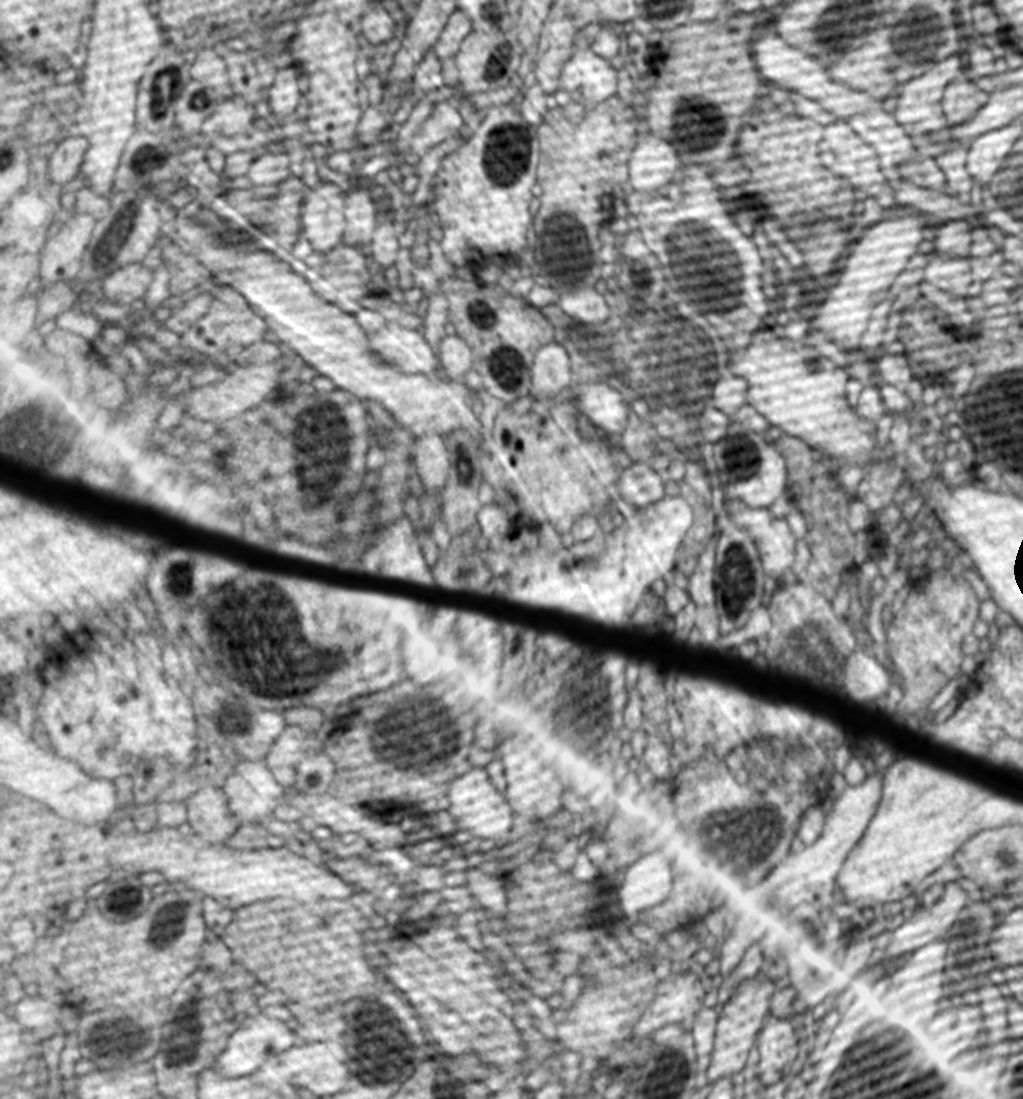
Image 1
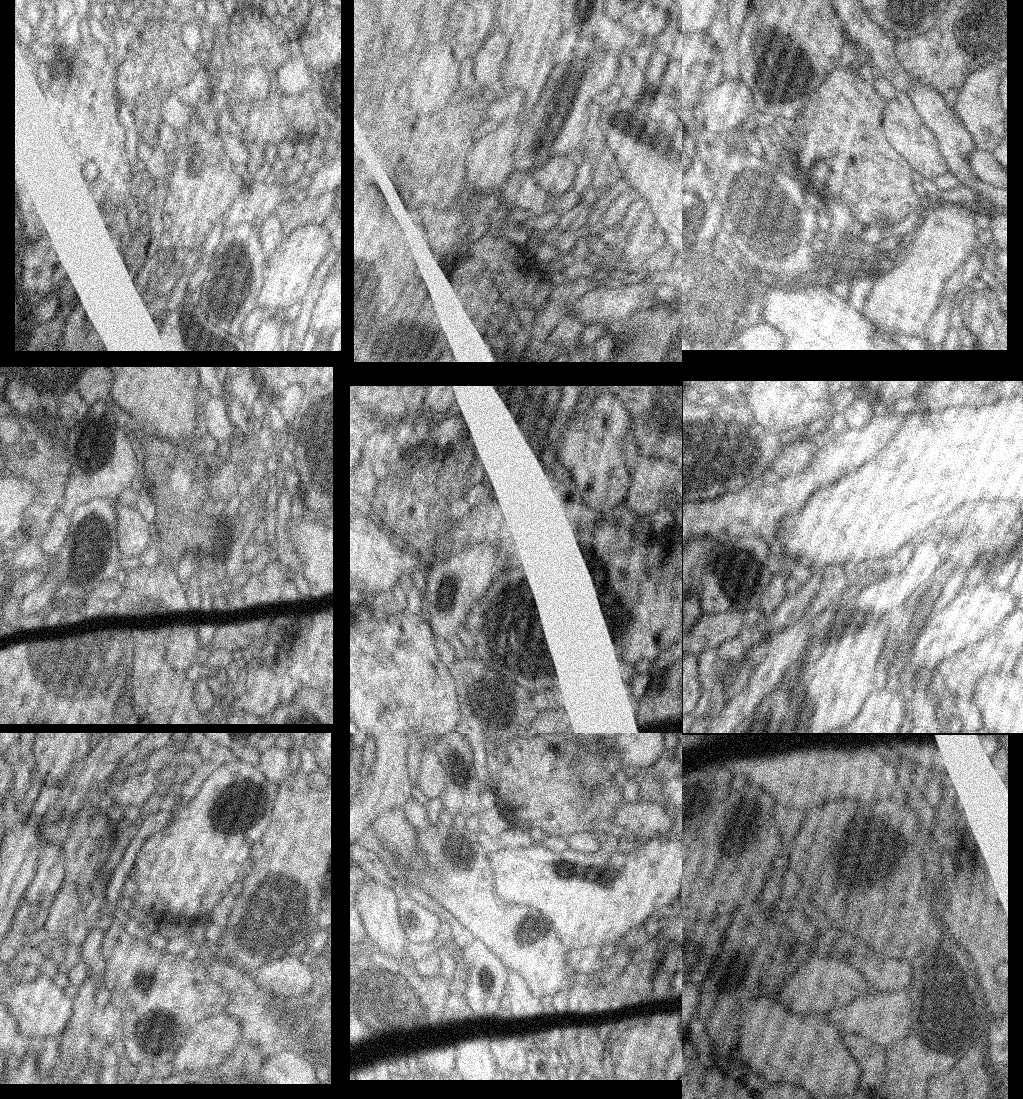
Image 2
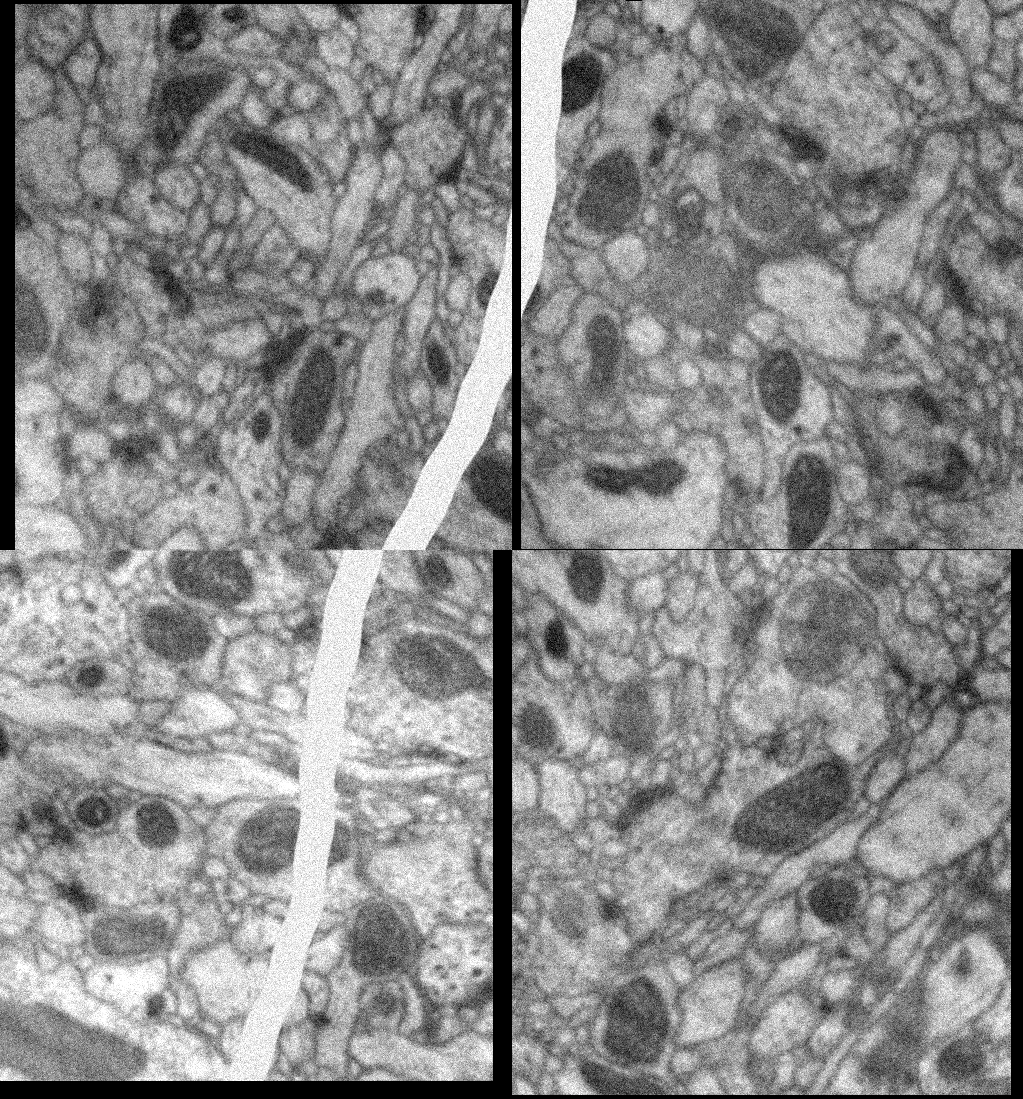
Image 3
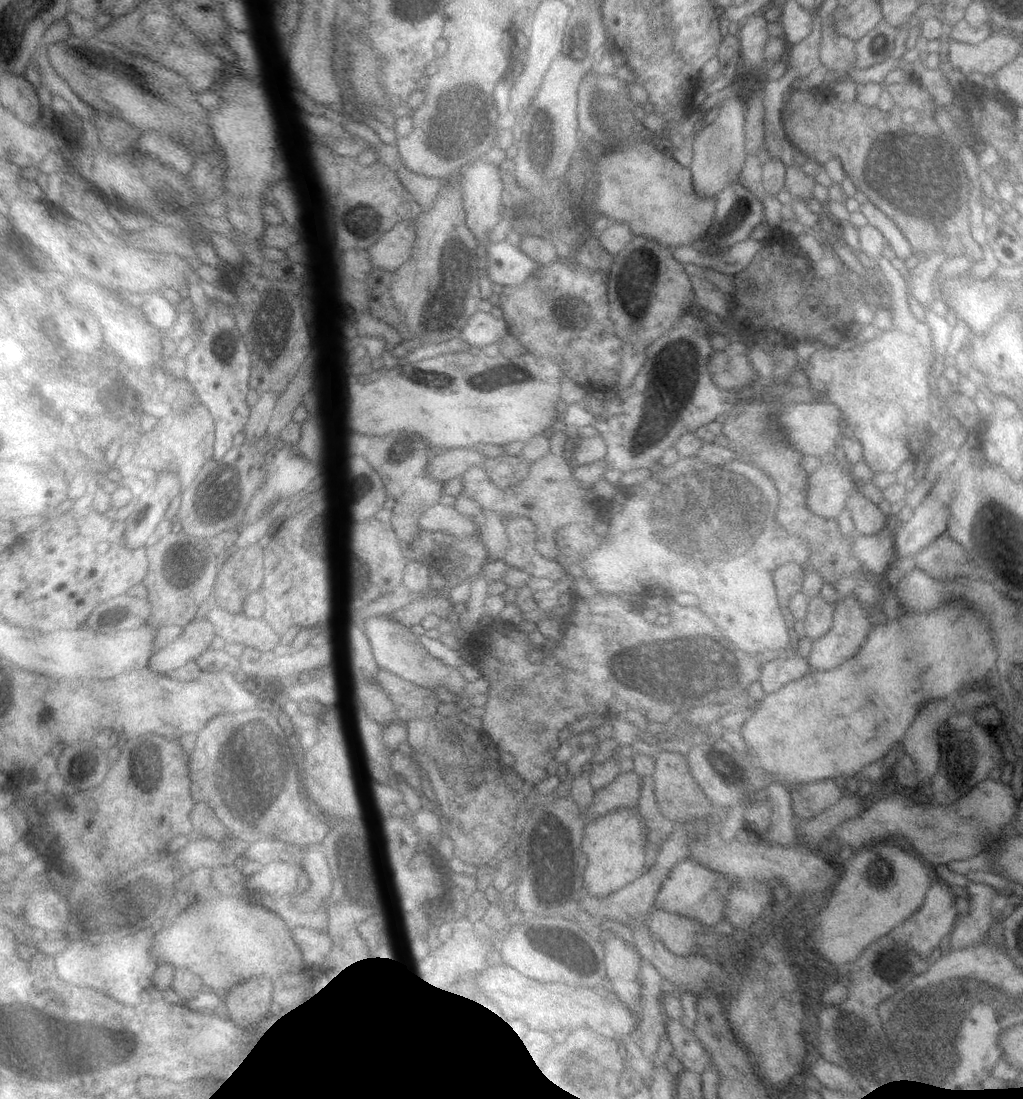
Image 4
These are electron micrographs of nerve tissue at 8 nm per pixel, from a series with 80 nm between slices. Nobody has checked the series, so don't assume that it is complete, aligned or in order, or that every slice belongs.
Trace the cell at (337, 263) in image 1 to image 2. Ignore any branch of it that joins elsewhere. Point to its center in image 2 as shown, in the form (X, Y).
(24, 925)

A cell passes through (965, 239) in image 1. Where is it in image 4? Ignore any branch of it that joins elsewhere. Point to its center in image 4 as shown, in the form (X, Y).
(797, 24)

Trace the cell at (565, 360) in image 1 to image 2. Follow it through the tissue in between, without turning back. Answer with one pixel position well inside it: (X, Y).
(210, 1043)

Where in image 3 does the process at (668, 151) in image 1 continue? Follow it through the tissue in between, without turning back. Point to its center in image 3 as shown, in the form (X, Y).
(706, 102)

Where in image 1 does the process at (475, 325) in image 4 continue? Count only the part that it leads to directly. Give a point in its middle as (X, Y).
(642, 485)

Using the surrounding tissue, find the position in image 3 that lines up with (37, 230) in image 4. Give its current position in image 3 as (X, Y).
(140, 297)

